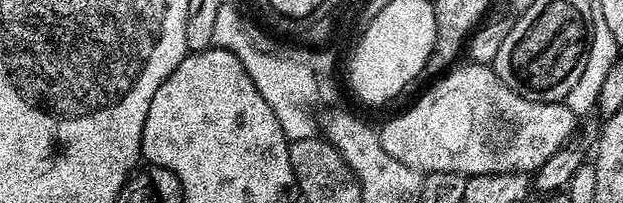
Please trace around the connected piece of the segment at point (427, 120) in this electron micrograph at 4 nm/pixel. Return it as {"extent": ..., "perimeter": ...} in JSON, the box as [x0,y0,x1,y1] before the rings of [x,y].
{"extent":[380,64,576,178],"perimeter":[[[462,64],[451,67],[441,78],[435,79],[434,84],[403,116],[394,116],[387,122],[383,128],[380,128],[382,145],[384,150],[388,150],[388,154],[392,154],[392,158],[396,158],[400,162],[404,162],[408,166],[417,168],[419,172],[425,174],[427,172],[459,172],[460,175],[467,178],[471,176],[479,176],[480,174],[508,174],[509,172],[521,172],[523,174],[533,174],[538,171],[540,166],[544,166],[544,162],[548,162],[548,158],[552,158],[552,154],[556,154],[561,148],[567,147],[570,135],[574,132],[574,121],[576,115],[569,105],[565,102],[556,104],[543,104],[541,100],[531,99],[529,95],[523,94],[516,88],[510,88],[504,81],[494,72],[493,67],[482,64]]]}

